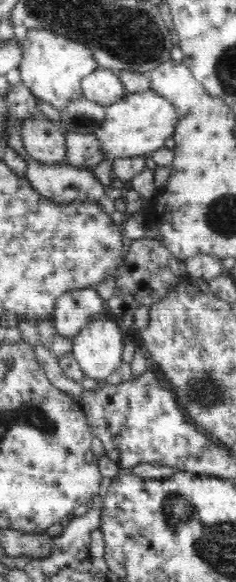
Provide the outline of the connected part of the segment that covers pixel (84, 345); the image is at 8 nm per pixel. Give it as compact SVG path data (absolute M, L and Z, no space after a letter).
M90 321L81 331L72 338L72 354L78 361L79 367L87 378L96 381L105 381L115 371L122 361L122 347L128 331L113 321Z

